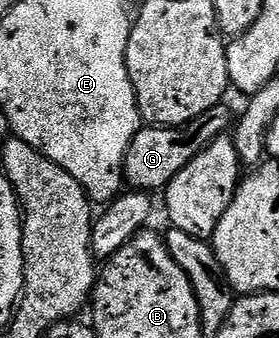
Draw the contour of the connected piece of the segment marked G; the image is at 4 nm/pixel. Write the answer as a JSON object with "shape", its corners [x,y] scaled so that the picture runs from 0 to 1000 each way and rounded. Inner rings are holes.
{"shape":[[[785,308],[645,376],[495,382],[484,411],[470,411],[448,447],[441,524],[459,556],[477,565],[588,562],[613,541],[613,530],[627,530],[627,518],[642,518],[642,506],[656,506],[656,494],[670,494],[685,470],[699,470],[699,459],[724,453],[774,405],[796,402],[824,379],[821,334],[806,320],[803,308]]]}

